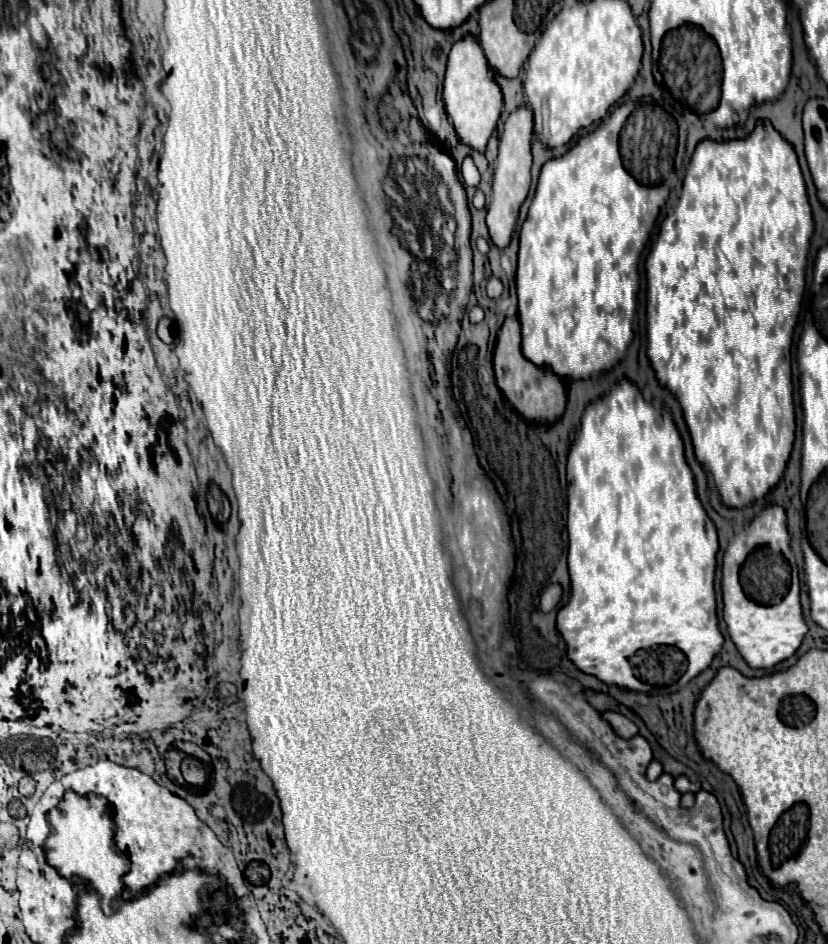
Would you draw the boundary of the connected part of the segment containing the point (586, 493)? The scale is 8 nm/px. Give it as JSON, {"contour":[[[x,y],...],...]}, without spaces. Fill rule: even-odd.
{"contour":[[[622,378],[616,382],[610,392],[596,402],[588,404],[582,416],[582,426],[580,426],[578,438],[574,440],[570,454],[568,454],[568,536],[570,536],[570,546],[568,546],[568,568],[570,568],[570,582],[572,582],[572,594],[568,604],[558,612],[558,630],[562,632],[566,646],[568,646],[568,658],[586,674],[592,674],[600,678],[606,684],[616,684],[622,688],[638,690],[638,678],[634,678],[632,668],[628,670],[626,666],[630,664],[614,664],[616,660],[628,660],[632,654],[636,654],[638,648],[652,648],[654,644],[672,644],[678,646],[686,658],[688,658],[688,668],[686,674],[678,680],[678,688],[686,686],[694,676],[698,676],[702,670],[708,668],[712,658],[718,654],[722,648],[722,634],[718,628],[718,616],[716,616],[716,594],[714,594],[714,572],[716,572],[716,552],[718,552],[718,536],[714,522],[702,510],[702,504],[696,494],[694,486],[694,476],[692,470],[684,458],[684,442],[682,436],[670,416],[670,412],[658,412],[650,402],[644,400],[640,388],[630,382],[628,378]]]}

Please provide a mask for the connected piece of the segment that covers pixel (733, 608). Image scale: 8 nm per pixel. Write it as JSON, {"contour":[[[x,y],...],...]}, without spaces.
{"contour":[[[768,504],[740,534],[736,534],[722,564],[724,620],[732,642],[752,668],[772,668],[790,658],[802,644],[808,626],[800,606],[798,568],[790,548],[786,512]]]}

